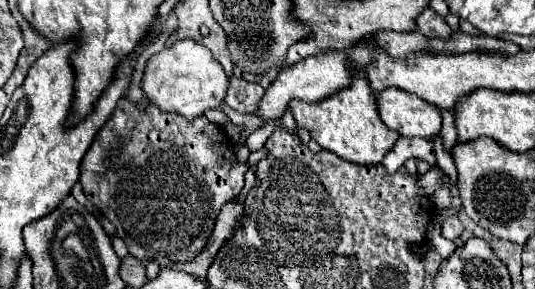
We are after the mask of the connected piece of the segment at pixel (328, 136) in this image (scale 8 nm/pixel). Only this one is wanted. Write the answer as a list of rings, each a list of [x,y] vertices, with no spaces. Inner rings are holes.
[[[358,70],[354,72],[354,80],[348,90],[340,90],[340,94],[324,98],[324,102],[290,102],[290,110],[298,126],[306,128],[324,150],[330,150],[336,156],[354,164],[378,164],[400,136],[380,120],[376,96],[366,76]]]

